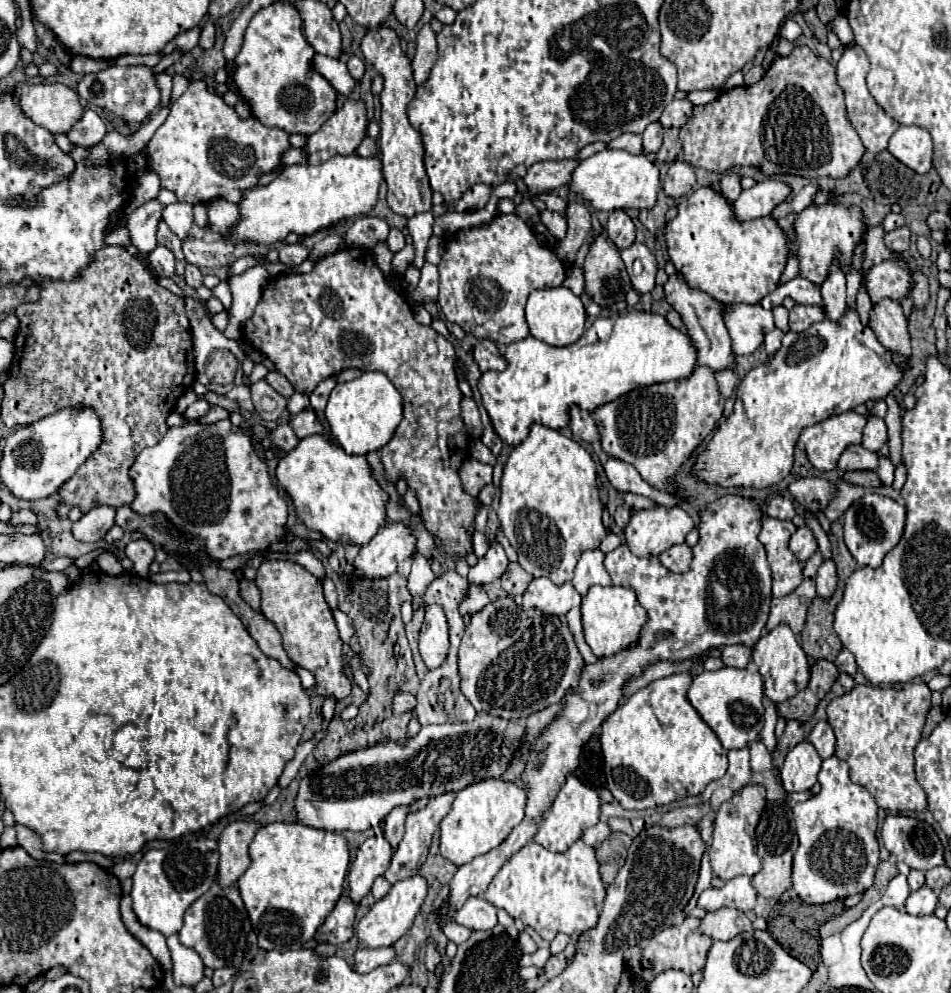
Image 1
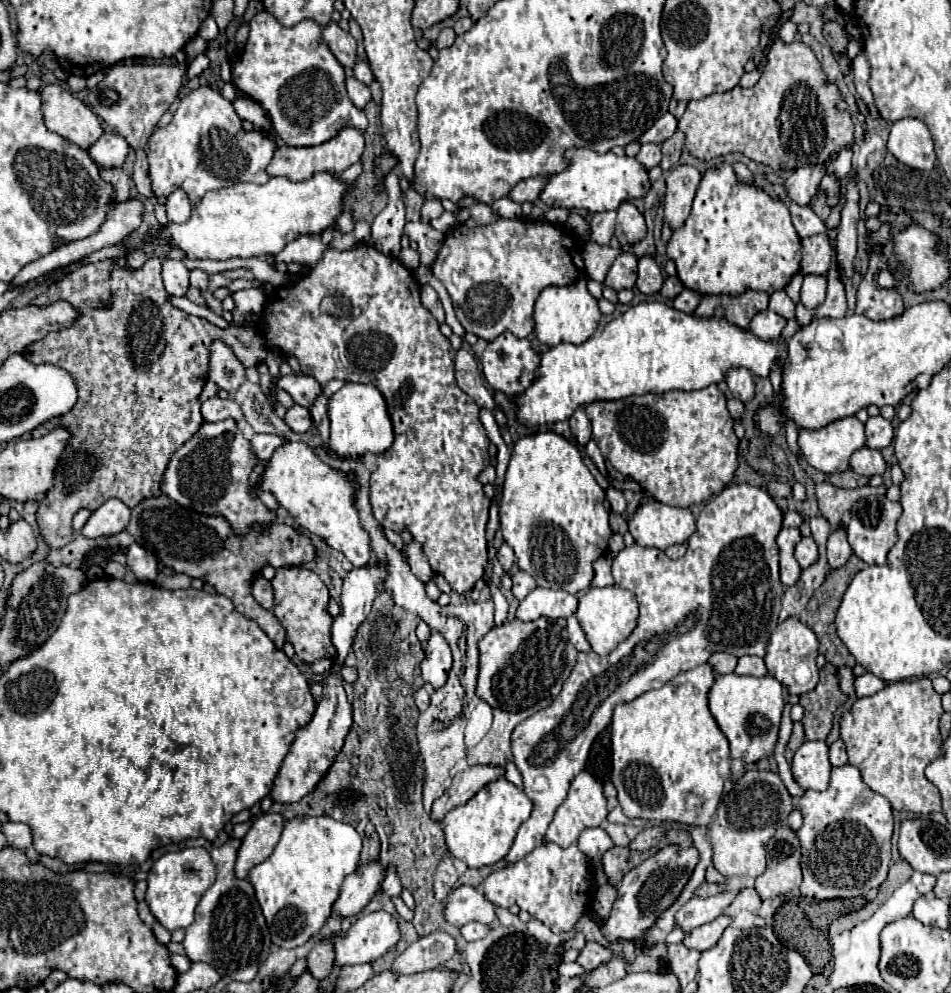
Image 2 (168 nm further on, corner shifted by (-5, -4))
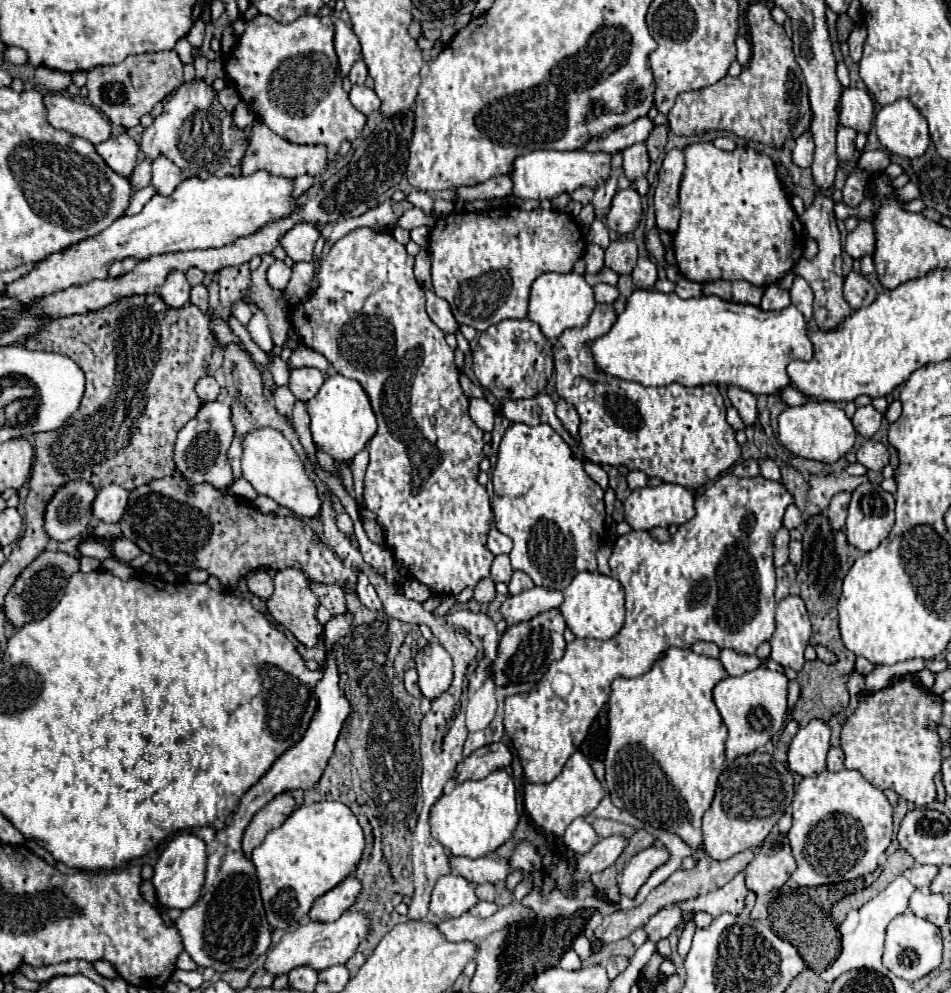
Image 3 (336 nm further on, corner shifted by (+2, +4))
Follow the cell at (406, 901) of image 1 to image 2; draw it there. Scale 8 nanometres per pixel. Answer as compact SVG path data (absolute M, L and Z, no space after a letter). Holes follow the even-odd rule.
M372 912L358 918L342 936L334 936L338 964L374 962L388 954L400 940L400 926L388 912Z

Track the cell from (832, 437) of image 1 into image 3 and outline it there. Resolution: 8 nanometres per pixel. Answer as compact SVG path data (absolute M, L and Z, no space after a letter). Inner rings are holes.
M809 402L803 406L785 408L779 414L779 440L781 444L795 456L807 460L819 460L833 464L841 456L845 456L855 444L855 428L851 420L845 416L843 408L835 402Z

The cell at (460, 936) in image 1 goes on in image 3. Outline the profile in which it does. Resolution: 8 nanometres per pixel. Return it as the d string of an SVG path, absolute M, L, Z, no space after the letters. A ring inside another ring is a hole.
M479 900L469 912L473 914L473 916L479 916L479 918L487 918L487 916L491 916L491 914L495 914L499 910L499 906L495 904L495 902L487 902L487 900Z

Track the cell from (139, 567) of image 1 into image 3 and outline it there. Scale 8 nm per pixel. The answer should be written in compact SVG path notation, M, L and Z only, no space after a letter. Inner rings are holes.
M117 538L113 542L111 550L113 550L113 554L115 554L115 558L119 562L131 562L133 558L137 558L141 554L137 544L131 544L131 540L127 540L127 538Z

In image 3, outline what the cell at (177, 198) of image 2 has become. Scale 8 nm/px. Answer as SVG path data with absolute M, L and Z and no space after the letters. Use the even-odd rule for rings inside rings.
M159 154L159 156L151 162L151 166L153 166L151 186L155 186L159 194L169 196L169 194L177 188L179 180L183 180L183 172L181 172L165 154Z

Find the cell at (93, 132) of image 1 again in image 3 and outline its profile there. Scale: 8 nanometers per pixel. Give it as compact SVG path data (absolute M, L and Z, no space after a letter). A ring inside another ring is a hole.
M117 134L115 138L111 136L111 140L97 144L95 150L101 154L101 158L107 162L111 170L115 170L119 176L131 178L137 166L137 152L139 152L139 146L131 136L127 134Z

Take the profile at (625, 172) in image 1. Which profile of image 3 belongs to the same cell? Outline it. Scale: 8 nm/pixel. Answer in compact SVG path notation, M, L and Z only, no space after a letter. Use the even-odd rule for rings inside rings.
M535 150L527 152L523 156L517 156L513 160L513 170L511 170L511 182L513 190L511 194L517 198L533 198L533 200L545 200L545 198L555 198L563 192L573 192L579 186L591 186L597 188L601 186L611 174L611 154L603 152L583 152L583 150L573 150L573 152L555 152L555 150Z

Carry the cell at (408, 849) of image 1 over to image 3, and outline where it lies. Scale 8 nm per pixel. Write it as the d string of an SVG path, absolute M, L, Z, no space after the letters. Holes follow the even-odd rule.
M503 742L483 746L483 748L475 750L471 756L467 756L463 760L463 764L457 766L457 770L459 770L457 782L487 778L491 772L509 766L511 760L513 760L511 750Z

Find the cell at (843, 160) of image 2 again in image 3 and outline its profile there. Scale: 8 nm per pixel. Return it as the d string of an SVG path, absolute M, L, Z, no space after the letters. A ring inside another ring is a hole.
M847 88L841 96L841 124L857 132L869 132L873 120L873 100L867 90Z

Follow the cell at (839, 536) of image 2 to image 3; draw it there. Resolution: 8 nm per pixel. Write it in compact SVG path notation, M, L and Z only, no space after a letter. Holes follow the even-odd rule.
M837 492L833 498L831 498L831 504L829 504L829 520L831 520L831 528L835 530L841 530L845 526L845 518L847 518L847 506L849 506L849 500L851 500L851 492Z

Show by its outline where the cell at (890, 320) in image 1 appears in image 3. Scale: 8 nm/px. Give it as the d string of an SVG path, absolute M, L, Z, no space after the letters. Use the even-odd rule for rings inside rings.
M851 272L847 274L843 284L843 296L849 302L849 306L857 310L857 308L869 306L877 298L877 292L859 272Z

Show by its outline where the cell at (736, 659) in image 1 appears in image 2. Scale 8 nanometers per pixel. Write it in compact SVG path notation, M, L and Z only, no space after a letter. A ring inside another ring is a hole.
M716 652L716 654L712 654L710 660L708 660L708 664L714 666L720 674L730 674L730 672L734 672L736 662L738 662L738 658L732 656L732 654L726 654L726 652Z

